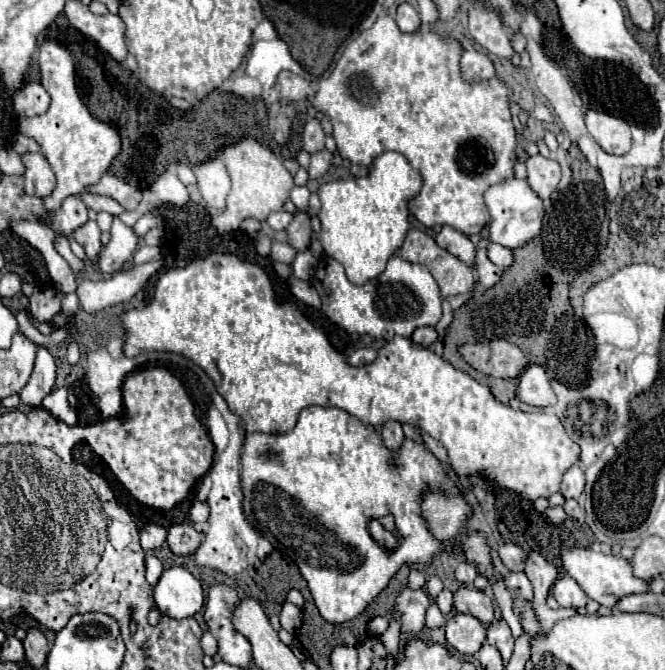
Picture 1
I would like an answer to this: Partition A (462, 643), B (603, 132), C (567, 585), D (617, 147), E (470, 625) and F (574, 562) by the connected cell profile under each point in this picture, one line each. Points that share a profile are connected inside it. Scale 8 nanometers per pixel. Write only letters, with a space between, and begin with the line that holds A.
A E
B D
C
F

